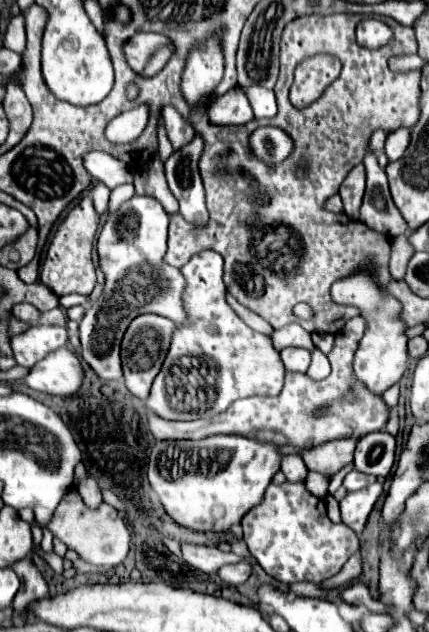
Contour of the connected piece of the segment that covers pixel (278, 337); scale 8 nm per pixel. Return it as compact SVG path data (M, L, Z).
M290 324L282 330L276 330L272 336L272 344L276 346L276 350L284 350L288 346L296 346L296 348L306 348L306 350L314 350L314 342L312 342L311 334L305 331L299 324Z

